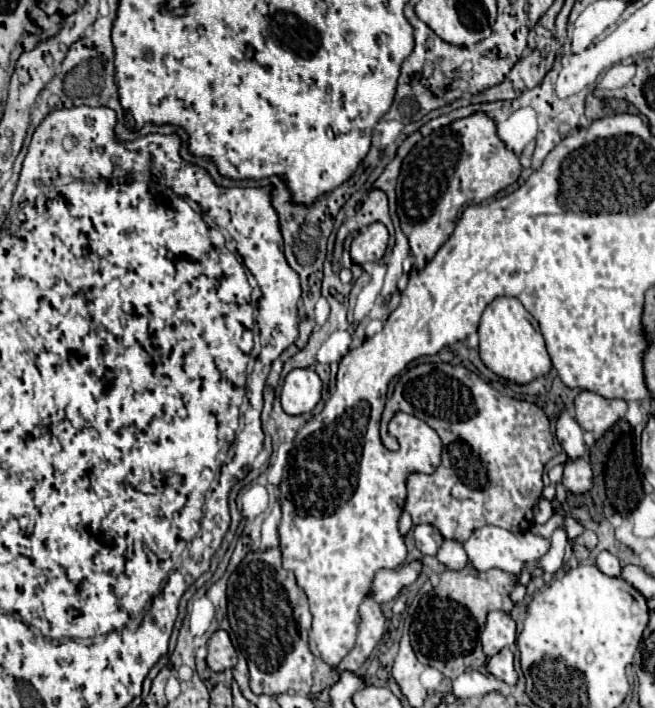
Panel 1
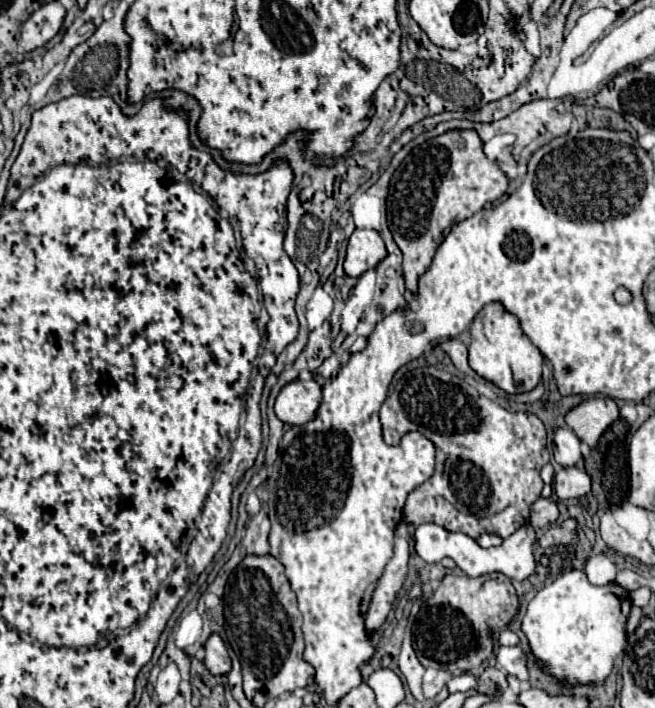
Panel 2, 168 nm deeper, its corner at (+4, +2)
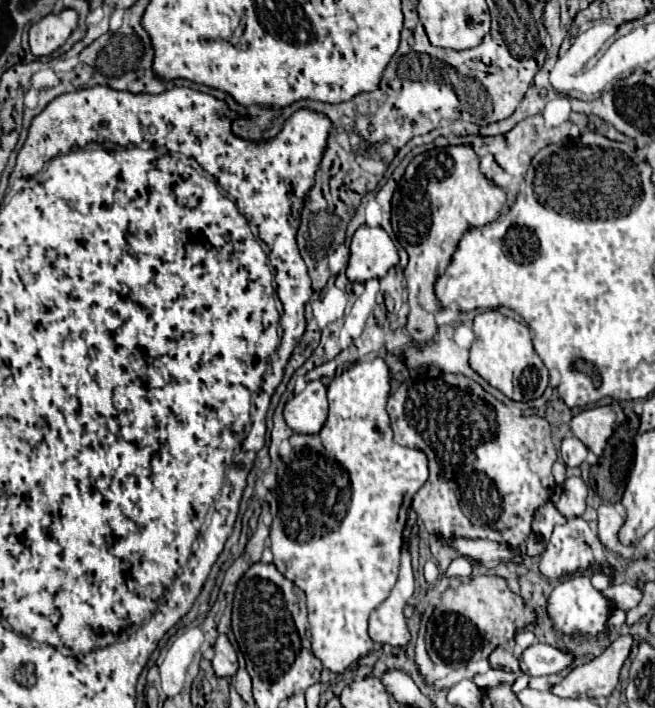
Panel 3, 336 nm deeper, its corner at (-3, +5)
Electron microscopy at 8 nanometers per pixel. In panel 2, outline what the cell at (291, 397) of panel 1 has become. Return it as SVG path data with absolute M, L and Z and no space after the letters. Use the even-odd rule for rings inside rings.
M293 380L285 384L275 402L275 414L285 424L305 424L313 420L321 402L321 388L315 380Z

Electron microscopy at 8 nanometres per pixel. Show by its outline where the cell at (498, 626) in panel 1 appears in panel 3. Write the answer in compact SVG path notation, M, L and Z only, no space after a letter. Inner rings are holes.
M522 630L518 632L515 636L515 656L519 657L523 650L531 646L533 643L536 642L535 635L528 631L528 630Z

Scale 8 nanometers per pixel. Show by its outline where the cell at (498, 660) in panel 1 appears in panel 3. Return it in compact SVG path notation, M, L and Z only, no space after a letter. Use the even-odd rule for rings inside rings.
M534 643L522 653L522 661L532 677L556 675L574 663L574 655L546 643Z

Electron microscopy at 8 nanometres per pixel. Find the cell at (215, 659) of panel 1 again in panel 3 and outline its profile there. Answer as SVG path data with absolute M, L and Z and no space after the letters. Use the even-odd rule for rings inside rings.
M220 635L214 643L214 659L212 659L212 667L216 671L218 677L232 677L236 675L236 669L238 669L238 661L236 661L236 651L234 647L230 645L228 637L226 635Z

